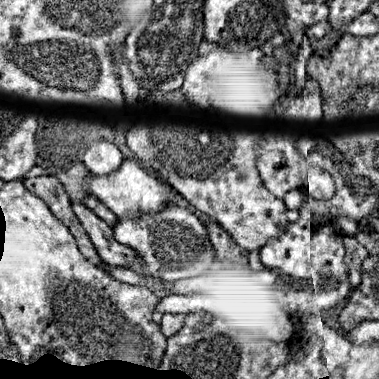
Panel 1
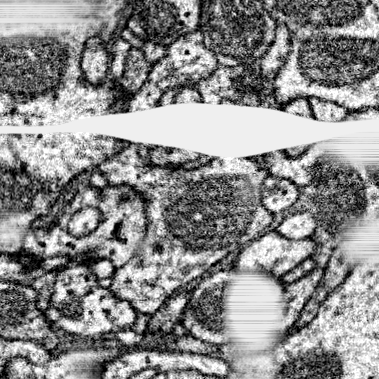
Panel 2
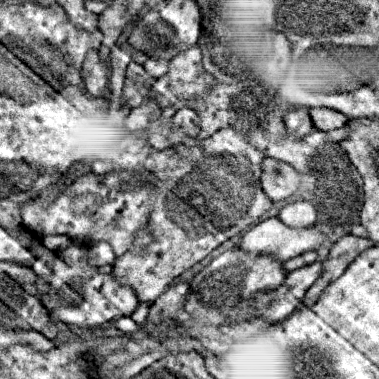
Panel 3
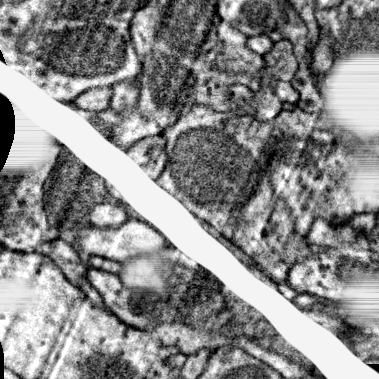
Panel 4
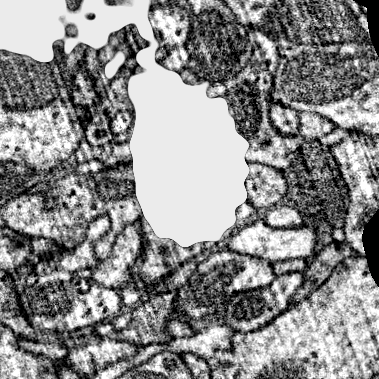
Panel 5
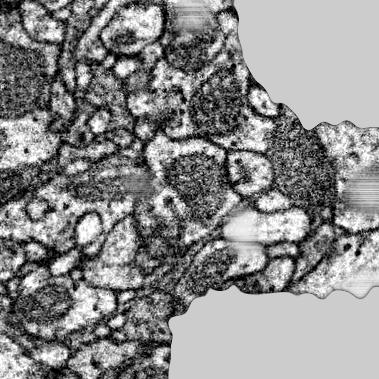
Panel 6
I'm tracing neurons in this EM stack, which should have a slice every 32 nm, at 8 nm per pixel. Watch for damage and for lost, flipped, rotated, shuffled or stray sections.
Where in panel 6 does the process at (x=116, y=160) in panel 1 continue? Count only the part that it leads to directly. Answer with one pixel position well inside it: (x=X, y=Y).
(x=271, y=202)

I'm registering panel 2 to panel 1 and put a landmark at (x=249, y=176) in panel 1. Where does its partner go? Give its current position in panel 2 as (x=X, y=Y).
(x=150, y=246)

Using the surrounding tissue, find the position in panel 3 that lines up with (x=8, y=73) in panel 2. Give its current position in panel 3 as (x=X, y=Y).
(x=8, y=77)

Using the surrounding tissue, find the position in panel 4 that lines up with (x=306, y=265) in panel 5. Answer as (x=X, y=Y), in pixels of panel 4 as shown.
(x=85, y=262)

